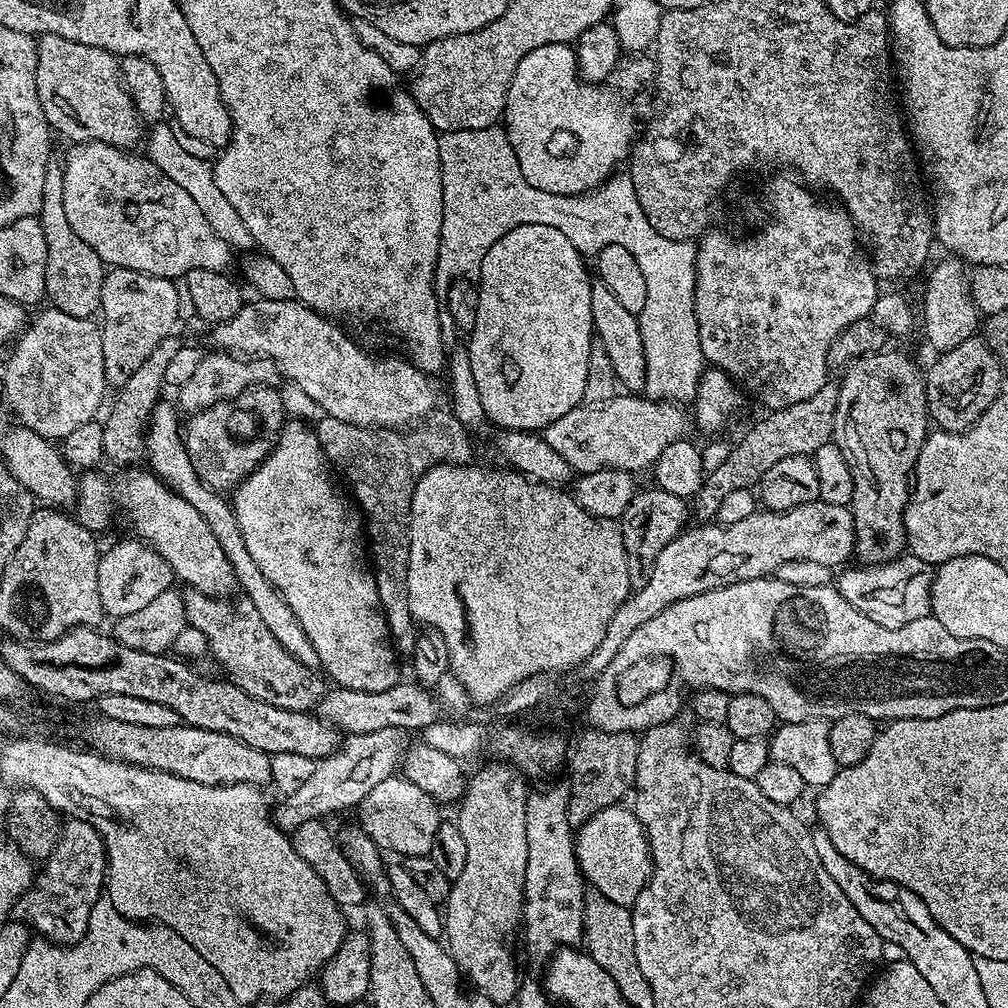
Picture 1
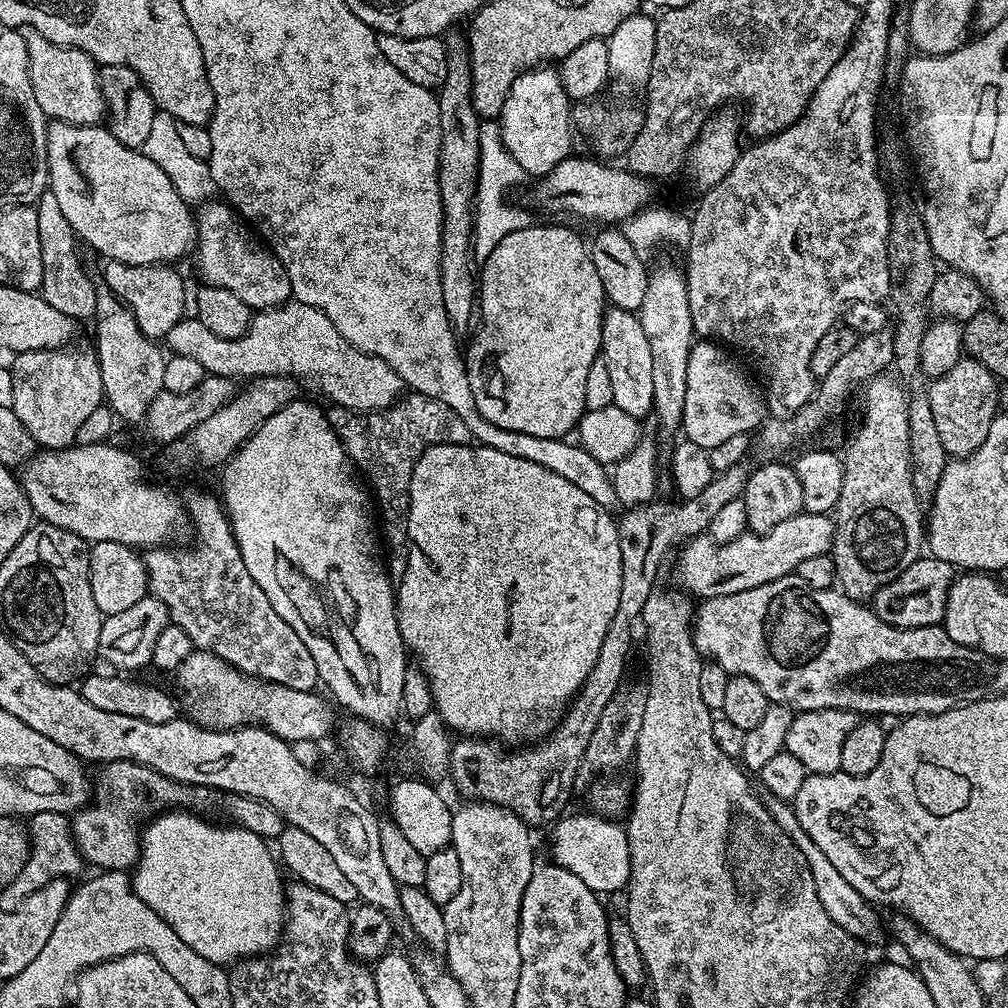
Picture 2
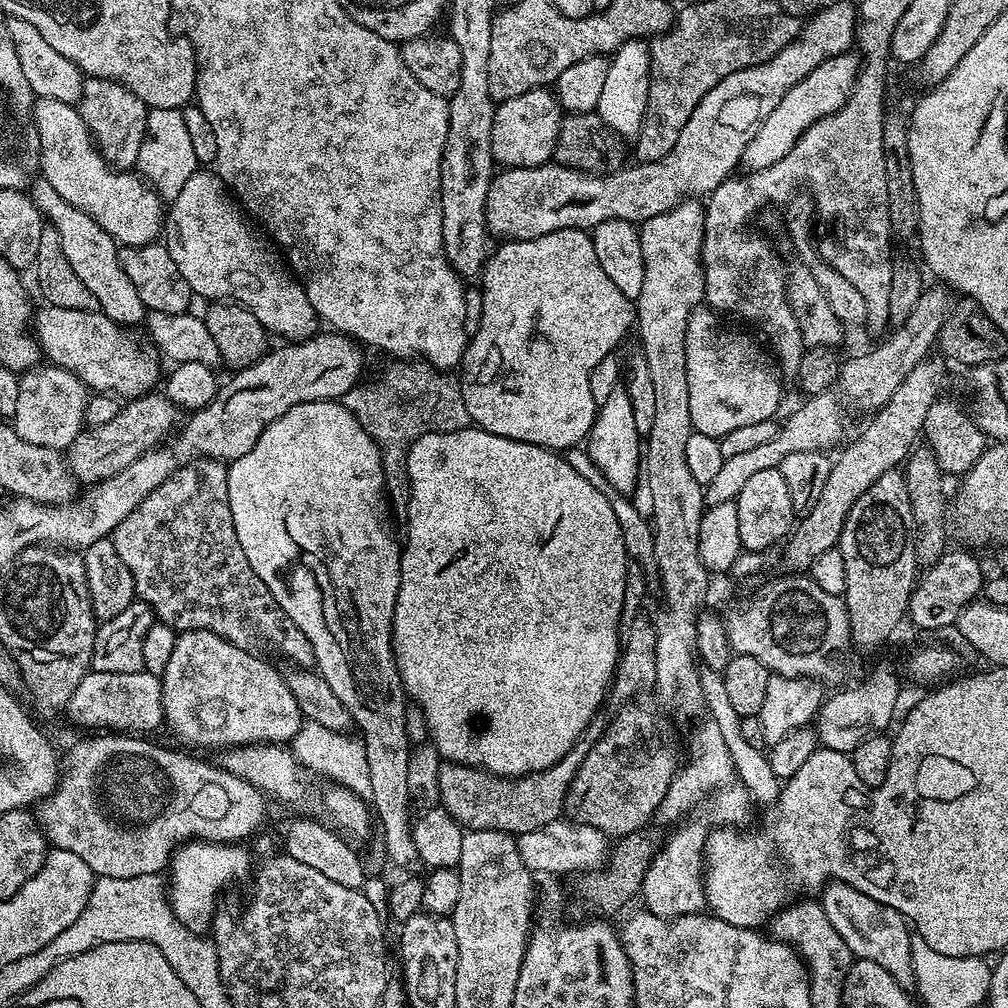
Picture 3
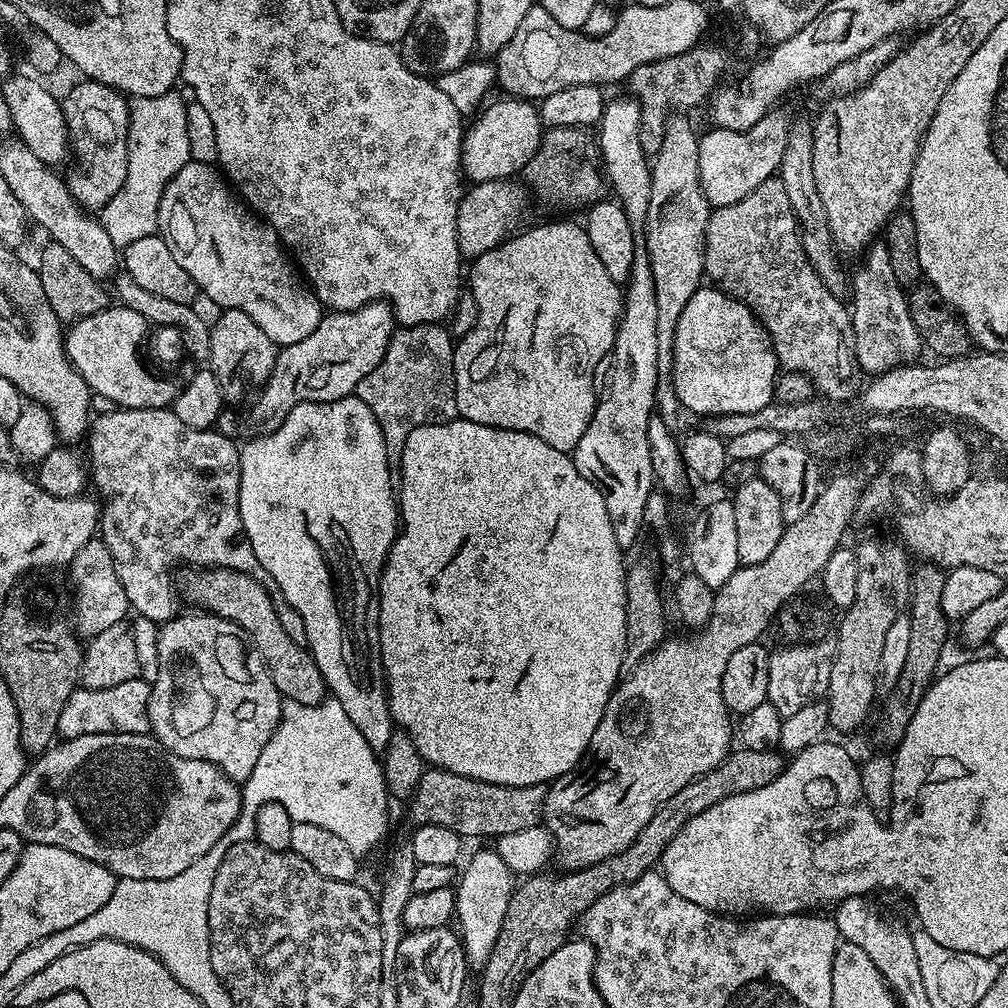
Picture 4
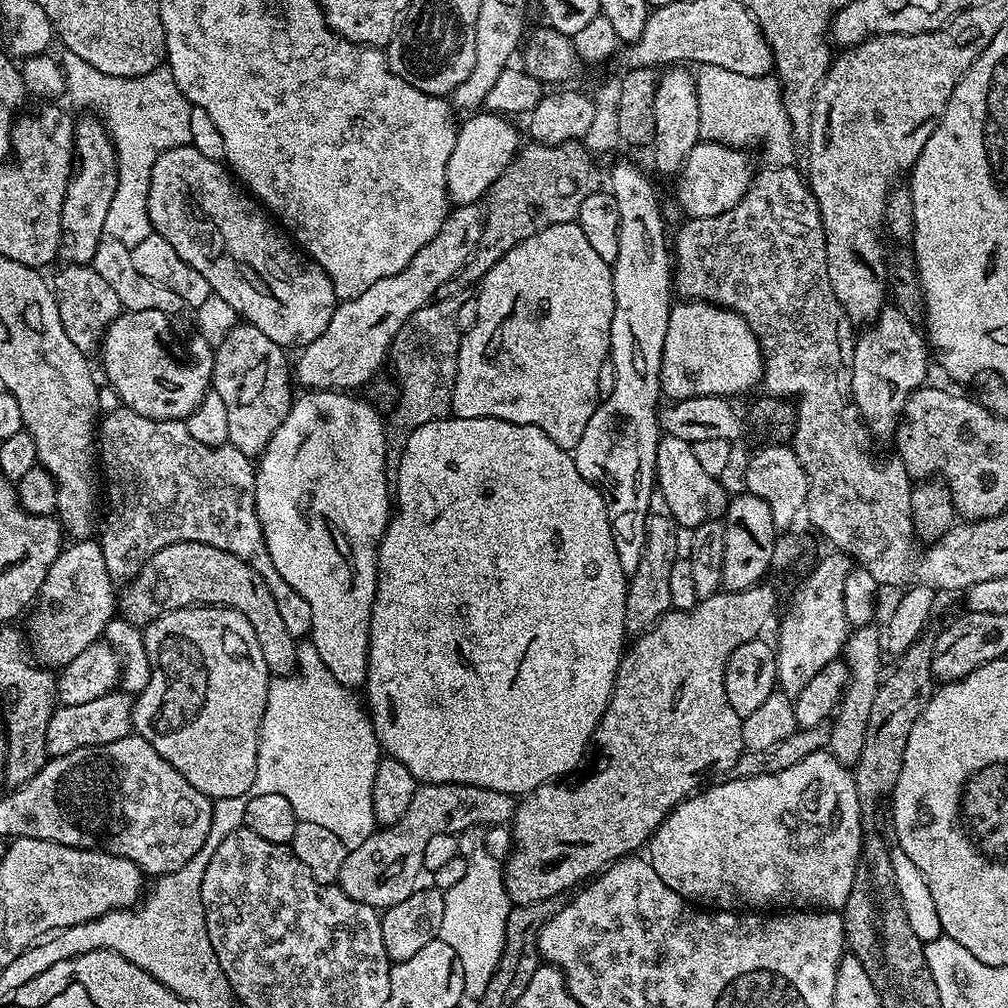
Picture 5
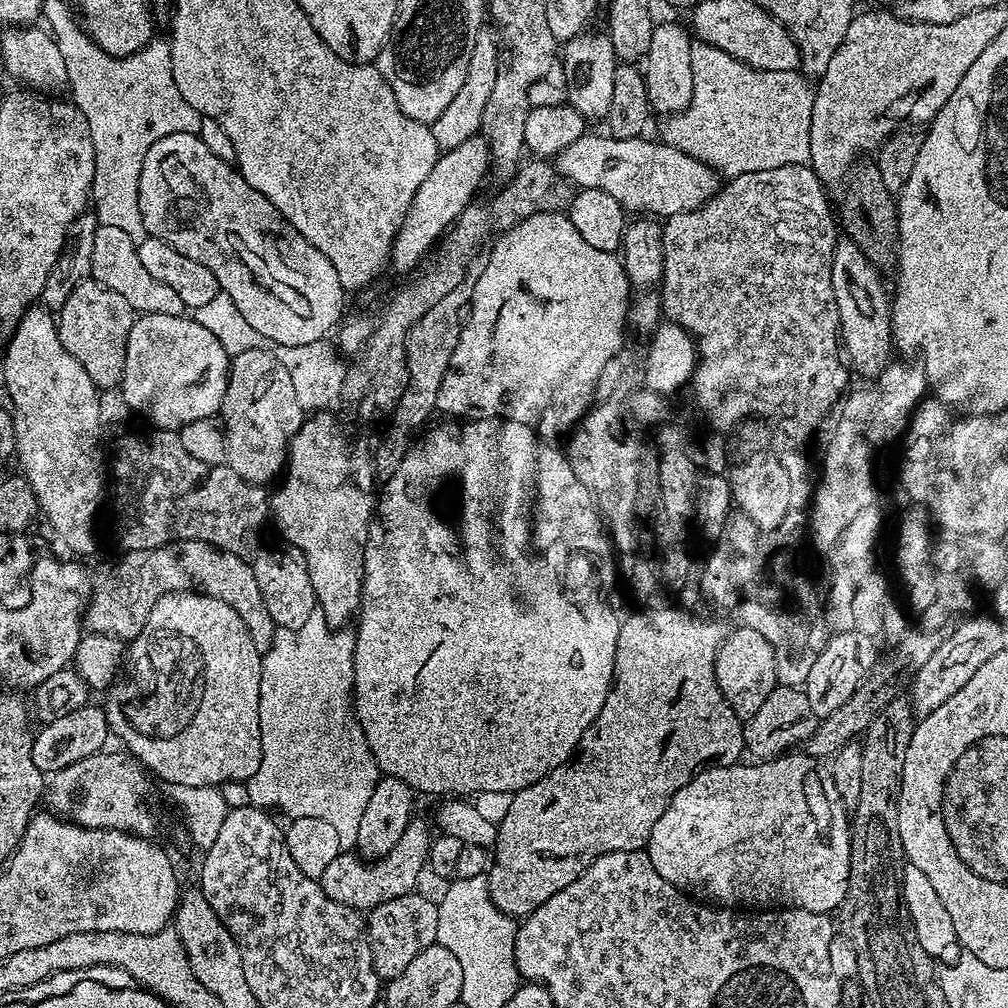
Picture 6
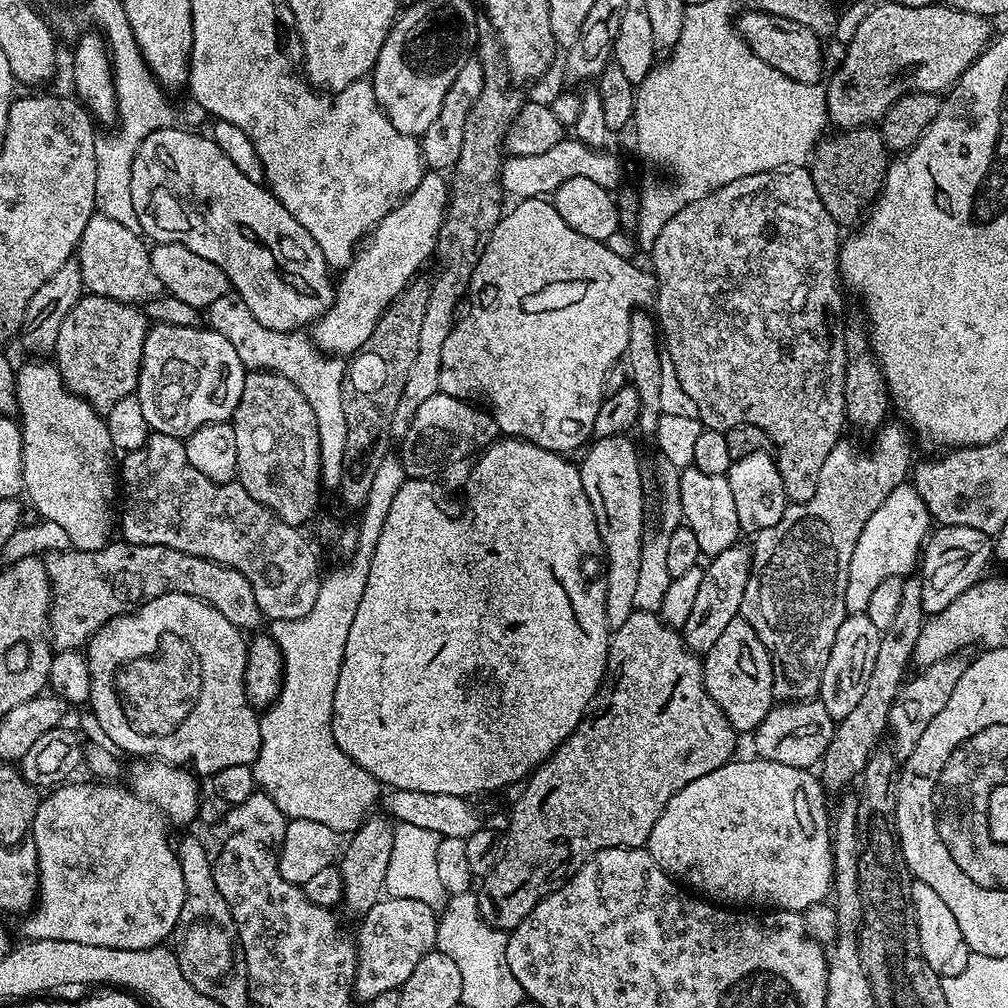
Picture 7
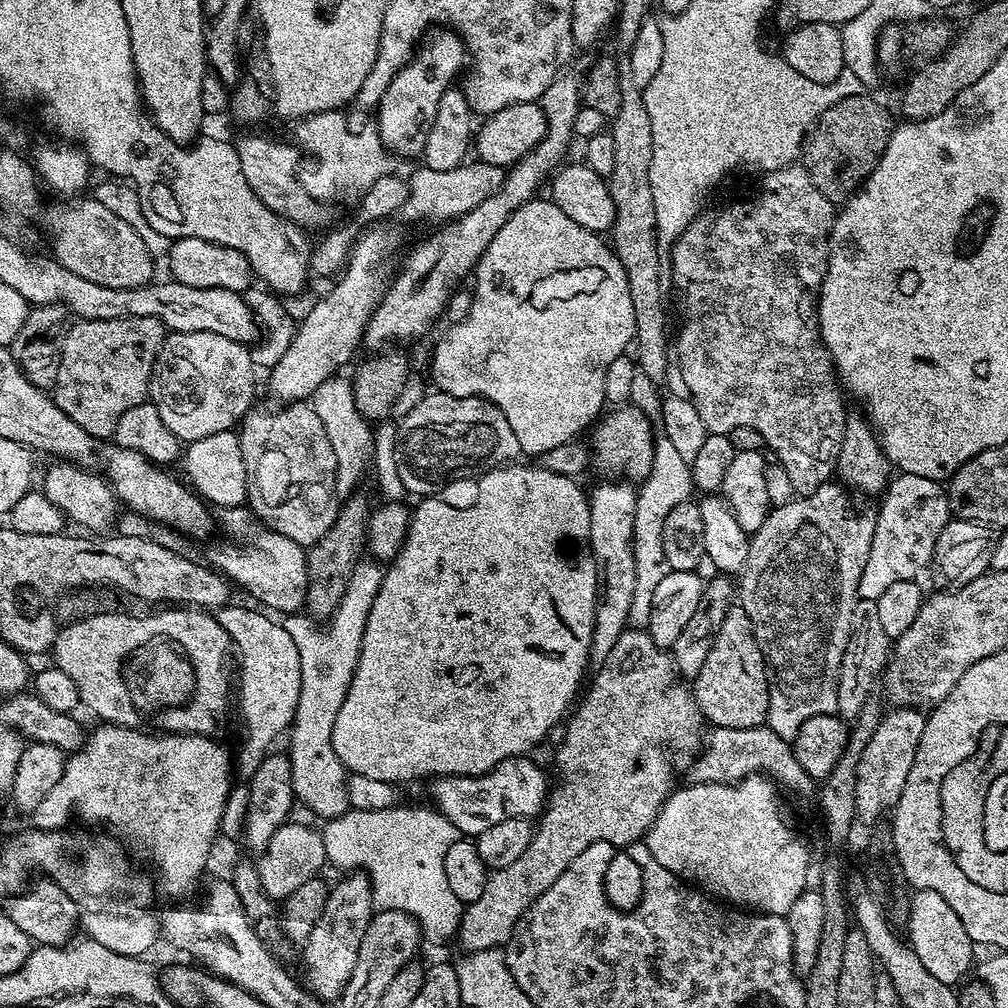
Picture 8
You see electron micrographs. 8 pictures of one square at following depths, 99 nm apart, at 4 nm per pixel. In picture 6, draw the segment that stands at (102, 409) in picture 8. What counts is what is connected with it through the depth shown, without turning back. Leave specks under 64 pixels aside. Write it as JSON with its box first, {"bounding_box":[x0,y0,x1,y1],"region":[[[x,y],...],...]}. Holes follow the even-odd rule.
{"bounding_box":[56,279,137,389],"region":[[[94,279],[82,280],[70,298],[58,309],[56,329],[66,354],[70,354],[82,364],[82,370],[90,374],[97,389],[117,387],[123,381],[126,366],[126,342],[130,338],[130,326],[134,326],[137,312],[118,294]]]}

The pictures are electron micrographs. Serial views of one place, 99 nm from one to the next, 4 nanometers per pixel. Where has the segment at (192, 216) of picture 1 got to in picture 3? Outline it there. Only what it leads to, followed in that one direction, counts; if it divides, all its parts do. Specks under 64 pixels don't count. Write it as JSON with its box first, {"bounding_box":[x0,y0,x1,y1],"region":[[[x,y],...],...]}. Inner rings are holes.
{"bounding_box":[33,97,164,247],"region":[[[39,97],[33,103],[38,130],[41,177],[71,205],[90,214],[119,245],[140,247],[153,243],[164,226],[164,202],[144,178],[130,170],[109,167],[79,109],[56,99]]]}

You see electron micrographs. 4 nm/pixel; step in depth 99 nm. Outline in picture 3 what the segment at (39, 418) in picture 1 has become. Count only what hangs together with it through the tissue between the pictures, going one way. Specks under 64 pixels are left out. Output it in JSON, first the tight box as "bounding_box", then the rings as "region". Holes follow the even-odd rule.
{"bounding_box":[10,366,90,450],"region":[[[37,366],[20,376],[18,410],[10,418],[22,442],[67,450],[85,427],[84,411],[90,397],[89,389],[70,370],[55,366]]]}

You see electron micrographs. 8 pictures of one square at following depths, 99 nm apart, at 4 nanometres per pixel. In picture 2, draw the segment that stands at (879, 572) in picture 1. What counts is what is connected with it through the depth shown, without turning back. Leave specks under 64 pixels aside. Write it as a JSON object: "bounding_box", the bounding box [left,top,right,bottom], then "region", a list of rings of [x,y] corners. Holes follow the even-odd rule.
{"bounding_box":[870,554,953,628],"region":[[[930,554],[925,555],[906,566],[906,570],[898,574],[898,578],[879,588],[870,601],[870,607],[879,620],[896,628],[939,625],[946,614],[946,598],[950,594],[953,579],[953,565],[936,560]]]}

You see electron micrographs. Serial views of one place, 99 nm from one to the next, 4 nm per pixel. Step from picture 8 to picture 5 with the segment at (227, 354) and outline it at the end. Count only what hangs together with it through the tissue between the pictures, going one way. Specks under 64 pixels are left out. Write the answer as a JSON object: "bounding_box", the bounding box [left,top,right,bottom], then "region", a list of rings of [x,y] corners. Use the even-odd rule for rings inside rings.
{"bounding_box":[104,310,214,420],"region":[[[162,310],[121,311],[119,318],[104,331],[104,380],[117,391],[123,407],[155,420],[184,420],[203,402],[204,395],[212,387],[214,348],[199,334],[192,334],[185,344],[180,340],[172,340],[172,328],[168,320],[169,313]]]}

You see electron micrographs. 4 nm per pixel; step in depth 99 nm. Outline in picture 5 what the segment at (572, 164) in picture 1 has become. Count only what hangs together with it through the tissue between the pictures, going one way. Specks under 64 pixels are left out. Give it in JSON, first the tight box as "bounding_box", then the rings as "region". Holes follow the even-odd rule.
{"bounding_box":[446,110,522,205],"region":[[[480,110],[465,120],[468,121],[456,129],[456,145],[446,166],[448,198],[453,205],[483,201],[489,186],[498,178],[498,174],[502,174],[502,170],[506,170],[506,166],[510,166],[522,147],[522,139],[507,115]]]}

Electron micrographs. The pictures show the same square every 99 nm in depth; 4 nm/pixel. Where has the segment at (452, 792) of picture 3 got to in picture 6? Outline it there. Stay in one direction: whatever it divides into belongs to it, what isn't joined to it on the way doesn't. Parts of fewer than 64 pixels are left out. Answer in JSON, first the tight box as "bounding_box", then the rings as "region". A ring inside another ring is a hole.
{"bounding_box":[320,818,433,914],"region":[[[413,818],[406,826],[406,834],[398,838],[398,846],[390,850],[388,856],[381,856],[371,862],[365,862],[359,855],[344,850],[330,866],[320,875],[320,885],[326,898],[334,898],[334,902],[342,902],[342,906],[355,908],[364,914],[377,908],[382,902],[390,902],[399,896],[407,896],[409,892],[417,891],[416,883],[420,875],[426,872],[428,851],[432,845],[433,833],[428,833],[428,824],[420,818]]]}

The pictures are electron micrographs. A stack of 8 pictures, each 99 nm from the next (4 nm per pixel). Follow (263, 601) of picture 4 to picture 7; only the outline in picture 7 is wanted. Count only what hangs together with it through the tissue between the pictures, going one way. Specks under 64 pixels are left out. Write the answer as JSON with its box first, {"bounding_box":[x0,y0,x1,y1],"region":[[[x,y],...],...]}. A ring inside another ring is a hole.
{"bounding_box":[43,542,262,652],"region":[[[109,542],[102,550],[67,550],[68,552],[52,552],[43,557],[52,583],[52,608],[48,612],[48,627],[53,649],[62,652],[83,649],[103,624],[110,622],[115,616],[123,616],[126,612],[139,609],[147,600],[153,600],[167,592],[190,594],[194,598],[205,600],[210,606],[214,606],[214,610],[218,610],[218,614],[222,614],[222,618],[230,618],[234,627],[241,630],[256,628],[262,623],[252,584],[238,570],[214,560],[174,550],[170,546],[119,543]]]}

